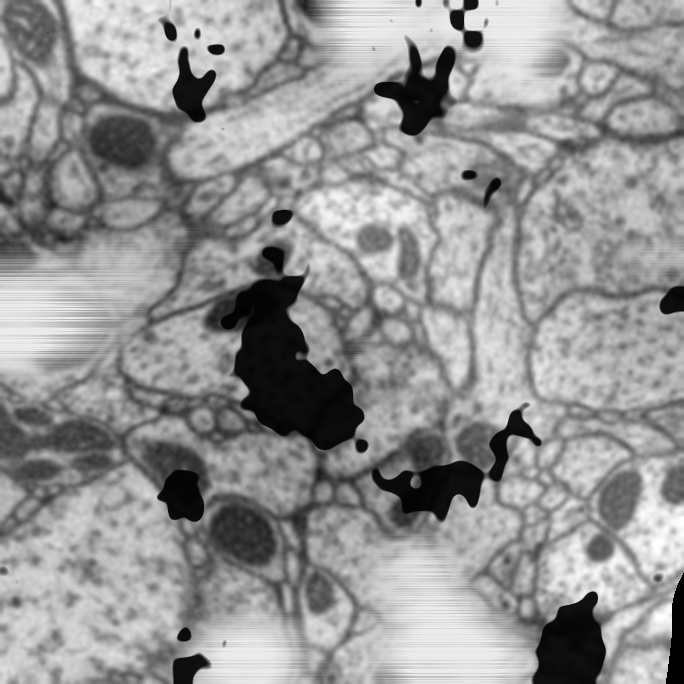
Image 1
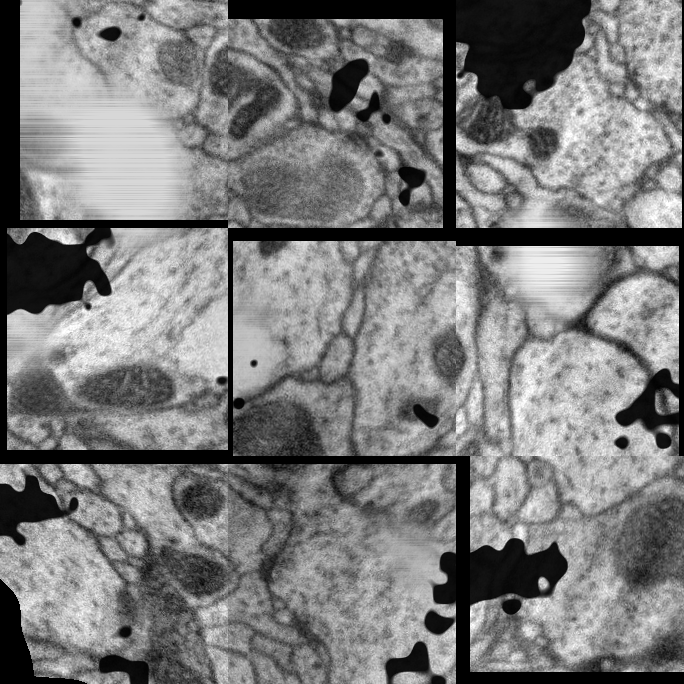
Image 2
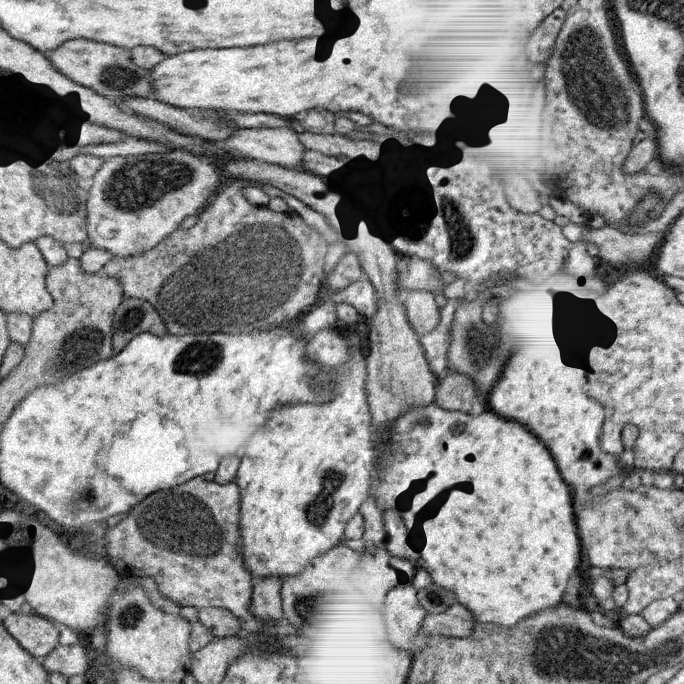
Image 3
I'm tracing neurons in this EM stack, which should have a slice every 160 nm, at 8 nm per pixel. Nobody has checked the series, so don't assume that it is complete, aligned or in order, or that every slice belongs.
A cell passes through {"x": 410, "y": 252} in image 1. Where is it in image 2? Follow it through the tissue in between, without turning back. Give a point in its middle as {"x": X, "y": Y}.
{"x": 390, "y": 620}

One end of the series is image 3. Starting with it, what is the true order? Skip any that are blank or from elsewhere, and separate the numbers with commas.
3, 2, 1

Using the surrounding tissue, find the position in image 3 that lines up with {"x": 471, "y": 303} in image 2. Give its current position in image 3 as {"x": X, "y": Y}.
{"x": 375, "y": 400}

